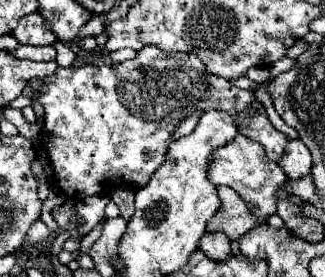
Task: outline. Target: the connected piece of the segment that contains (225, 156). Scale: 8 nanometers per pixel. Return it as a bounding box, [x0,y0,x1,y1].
[209,134,287,220]

